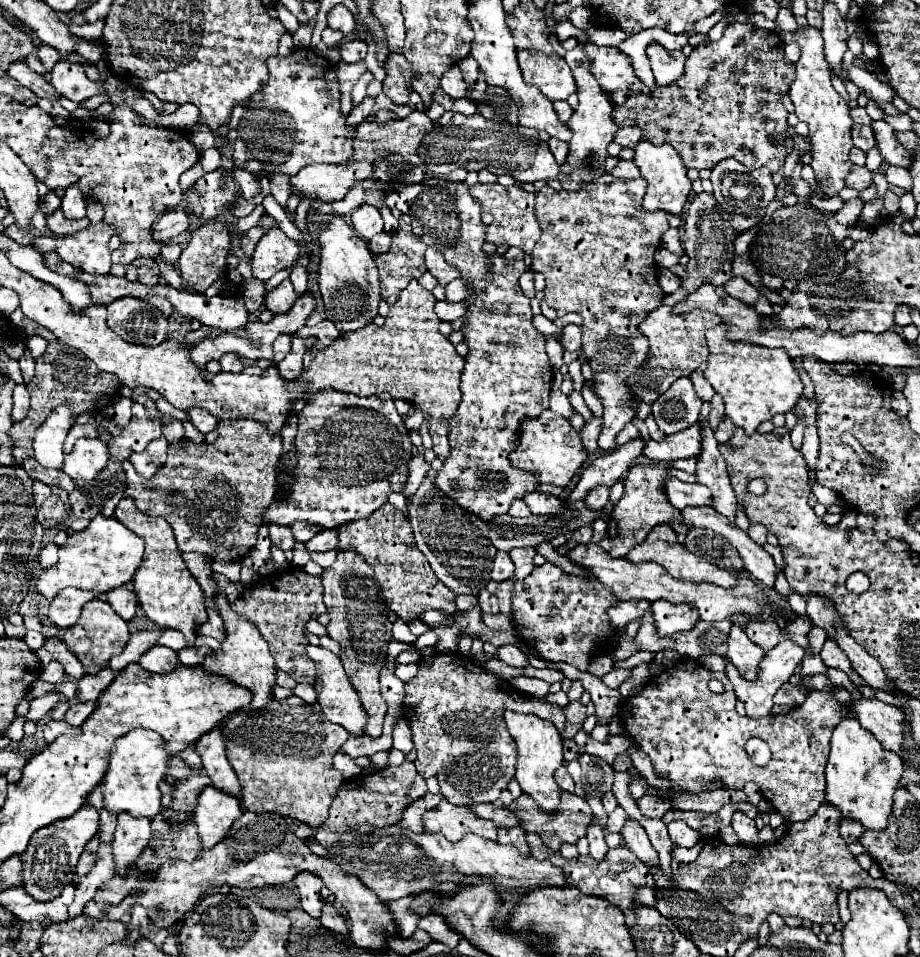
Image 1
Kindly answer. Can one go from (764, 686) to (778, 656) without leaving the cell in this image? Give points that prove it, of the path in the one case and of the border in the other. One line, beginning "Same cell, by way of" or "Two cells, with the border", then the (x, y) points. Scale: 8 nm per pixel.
Same cell, by way of (773, 671)

